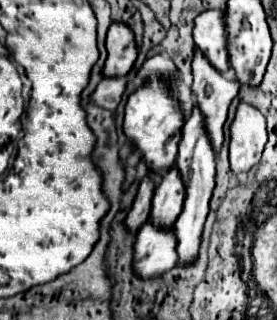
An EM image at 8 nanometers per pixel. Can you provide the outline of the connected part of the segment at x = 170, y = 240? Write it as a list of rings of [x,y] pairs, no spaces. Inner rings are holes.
[[[150,221],[142,225],[136,233],[136,245],[134,245],[134,267],[136,271],[150,279],[158,273],[164,273],[172,269],[178,263],[176,253],[176,237],[174,229],[158,227]]]

